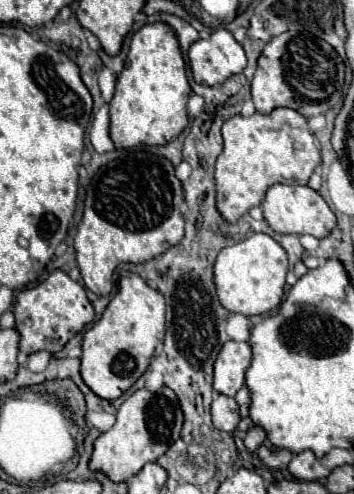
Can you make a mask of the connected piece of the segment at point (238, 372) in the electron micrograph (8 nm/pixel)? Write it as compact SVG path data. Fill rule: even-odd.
M228 341L214 363L214 391L234 397L244 385L244 373L250 365L252 349L248 343Z

